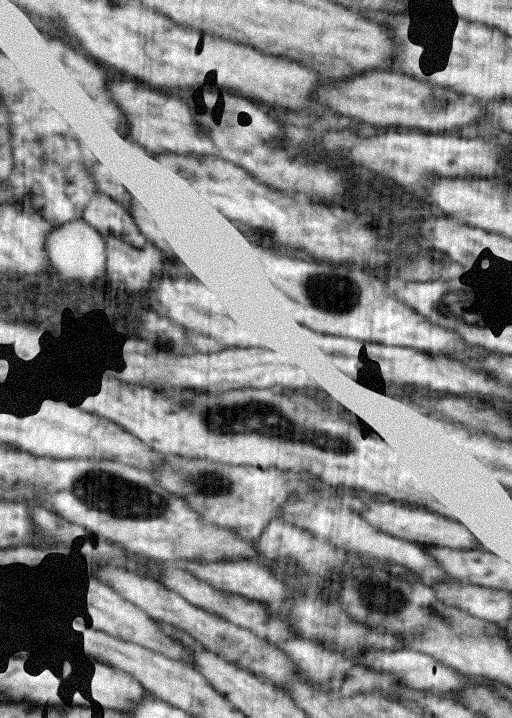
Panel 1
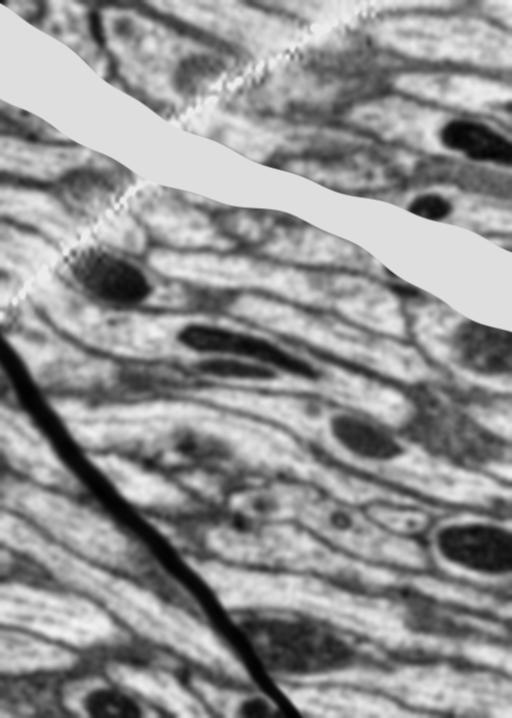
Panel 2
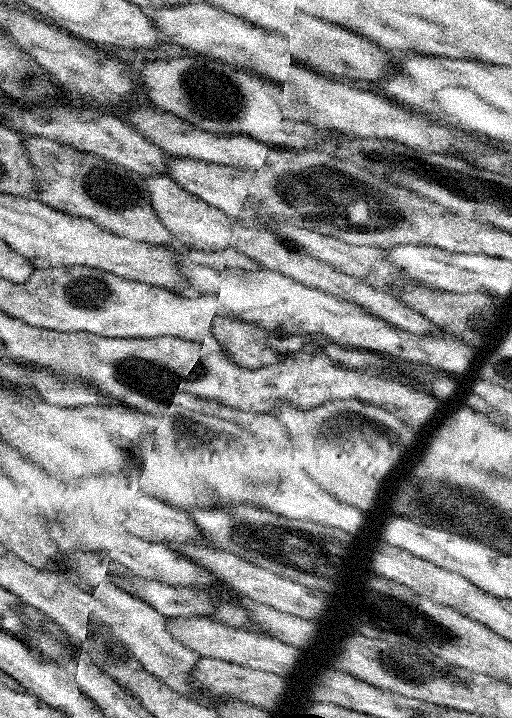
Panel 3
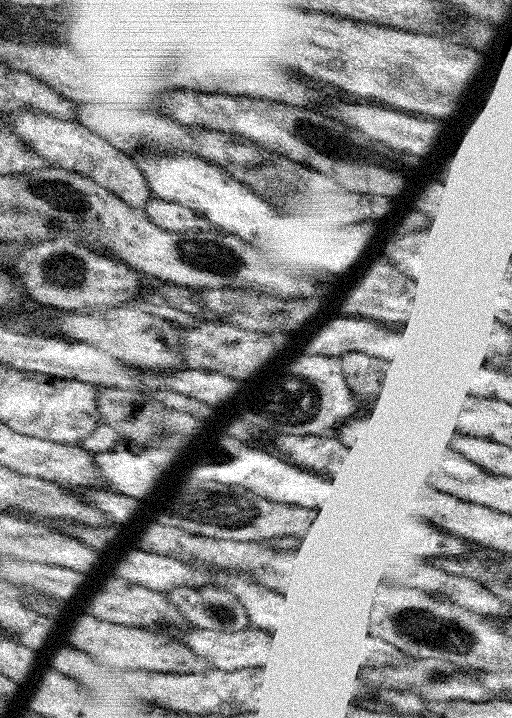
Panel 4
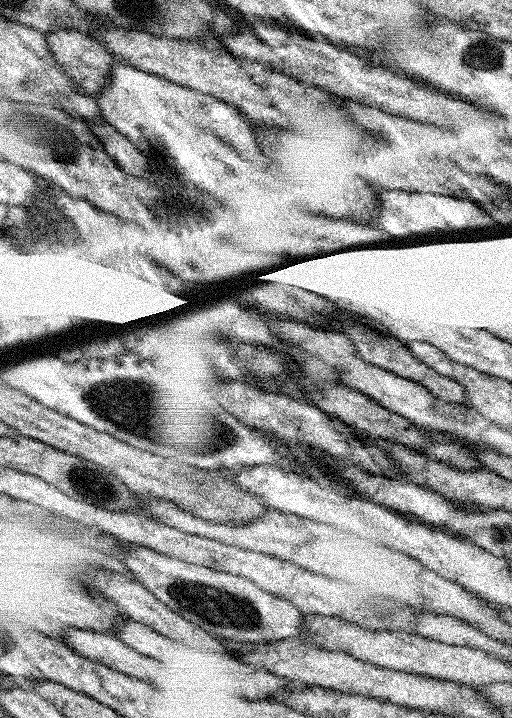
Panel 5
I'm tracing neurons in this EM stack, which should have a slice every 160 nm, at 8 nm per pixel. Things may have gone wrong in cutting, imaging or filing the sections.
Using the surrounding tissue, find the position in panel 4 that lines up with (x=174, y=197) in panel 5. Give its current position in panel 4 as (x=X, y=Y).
(x=195, y=238)

